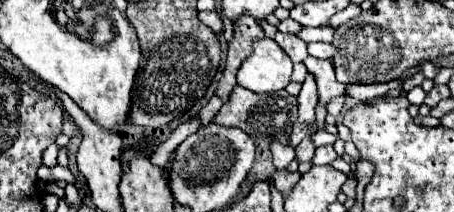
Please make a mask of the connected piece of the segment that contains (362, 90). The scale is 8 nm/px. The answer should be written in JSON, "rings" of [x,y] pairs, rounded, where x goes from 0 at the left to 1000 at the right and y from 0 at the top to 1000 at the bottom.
{"rings":[[[866,373],[866,382],[852,382],[852,392],[817,392],[817,401],[764,401],[764,448],[791,467],[791,476],[813,476],[822,458],[835,458],[835,448],[848,448],[857,420],[874,420],[883,410],[888,373]]]}

